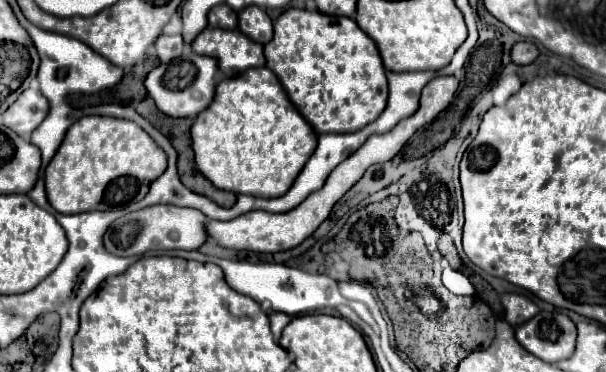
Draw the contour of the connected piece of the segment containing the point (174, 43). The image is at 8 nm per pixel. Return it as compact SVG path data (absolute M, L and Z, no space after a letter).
M161 34L155 42L155 48L157 48L157 56L161 62L171 62L175 56L181 56L183 52L183 38L181 34Z

